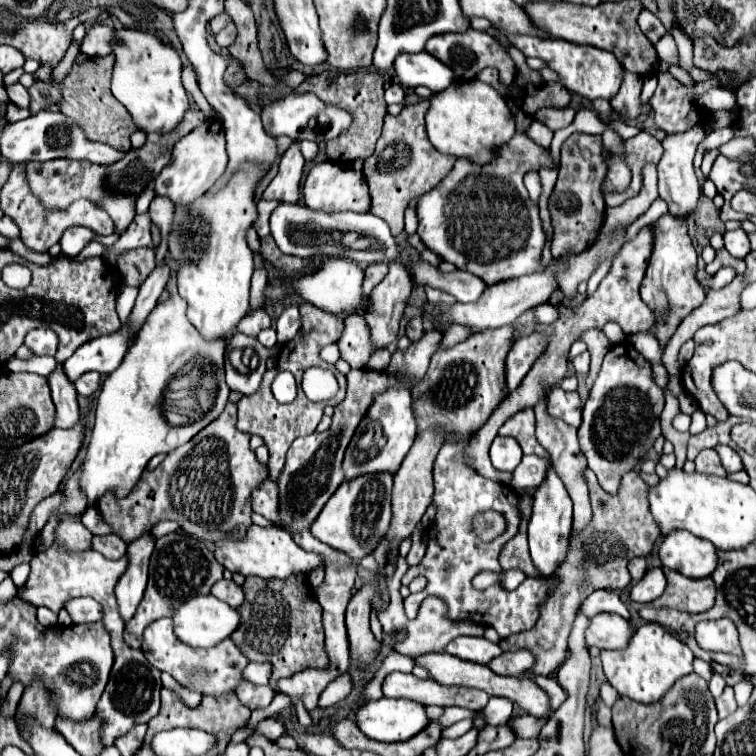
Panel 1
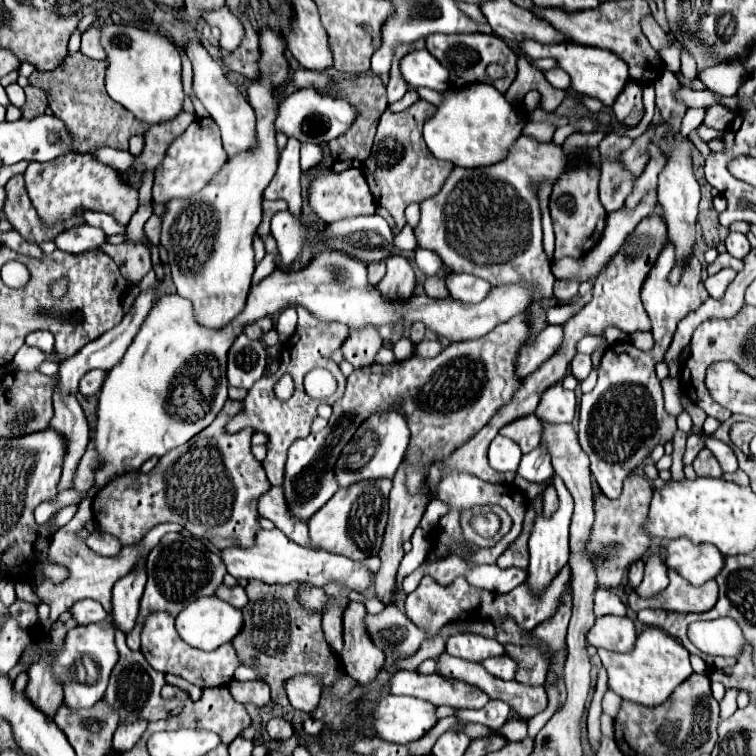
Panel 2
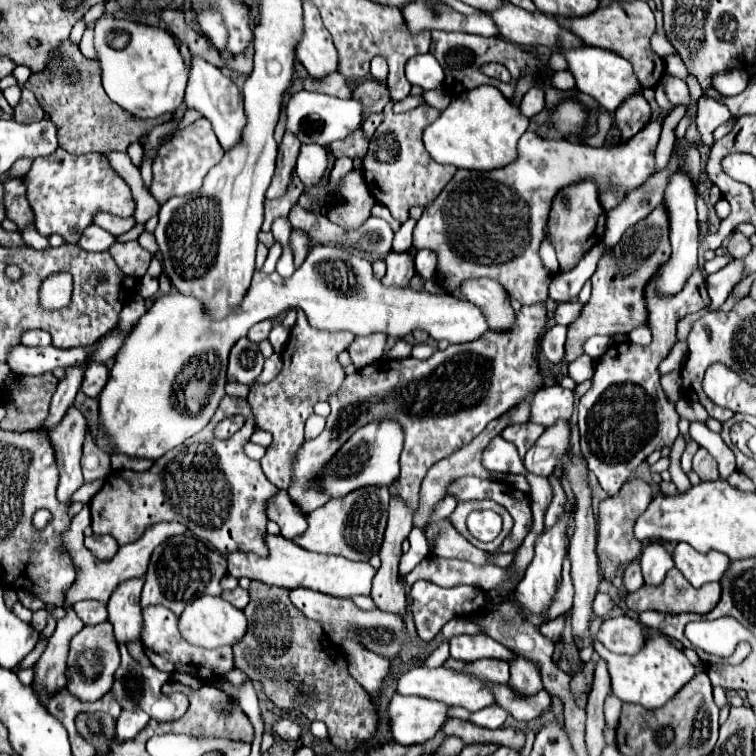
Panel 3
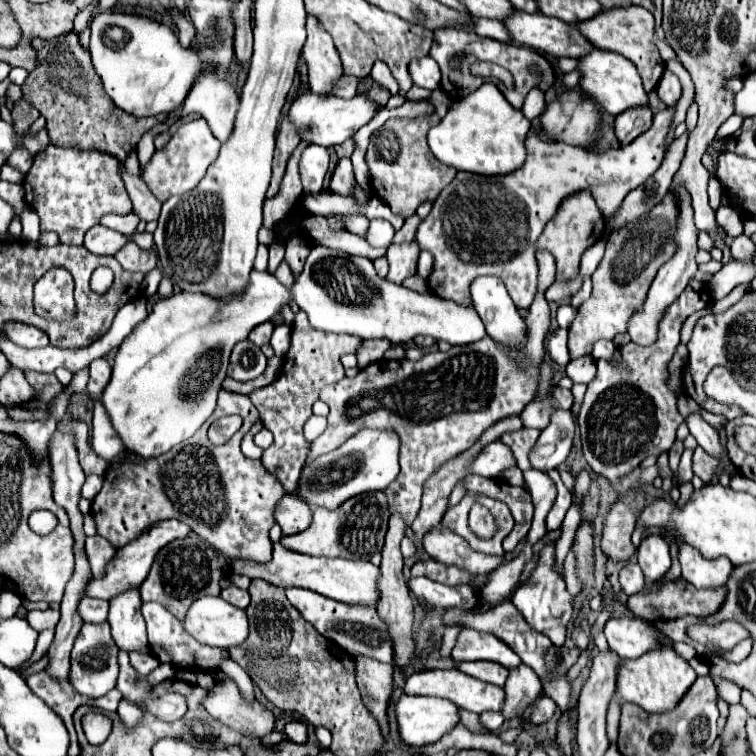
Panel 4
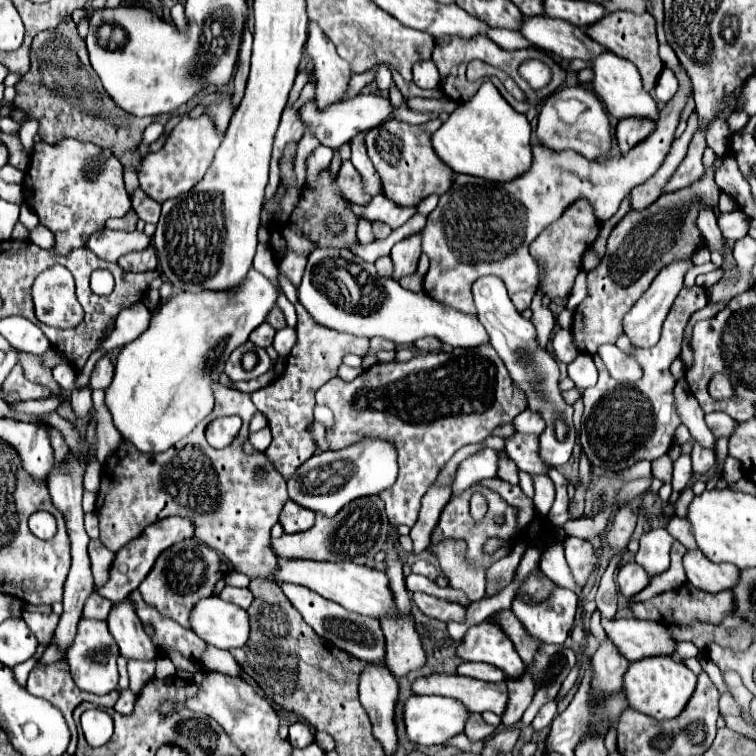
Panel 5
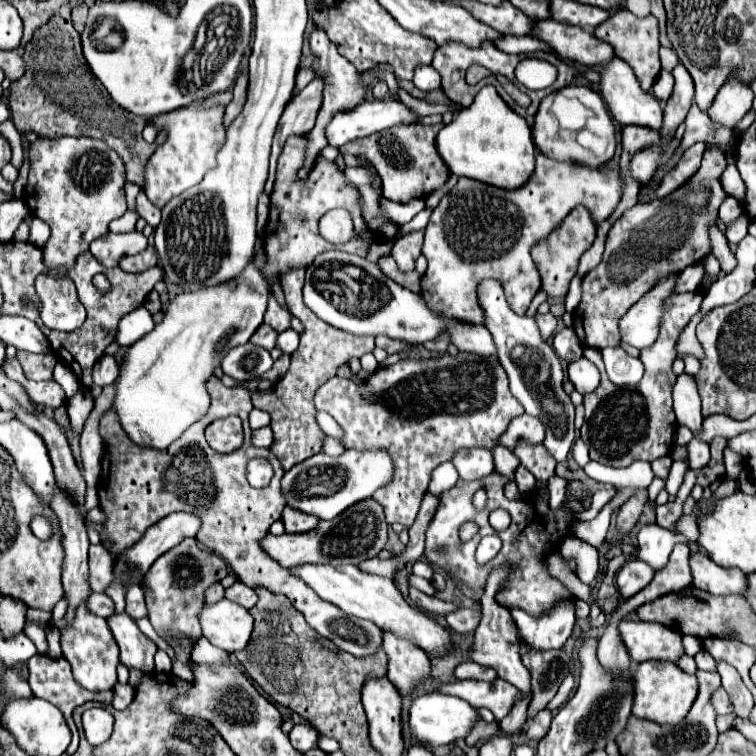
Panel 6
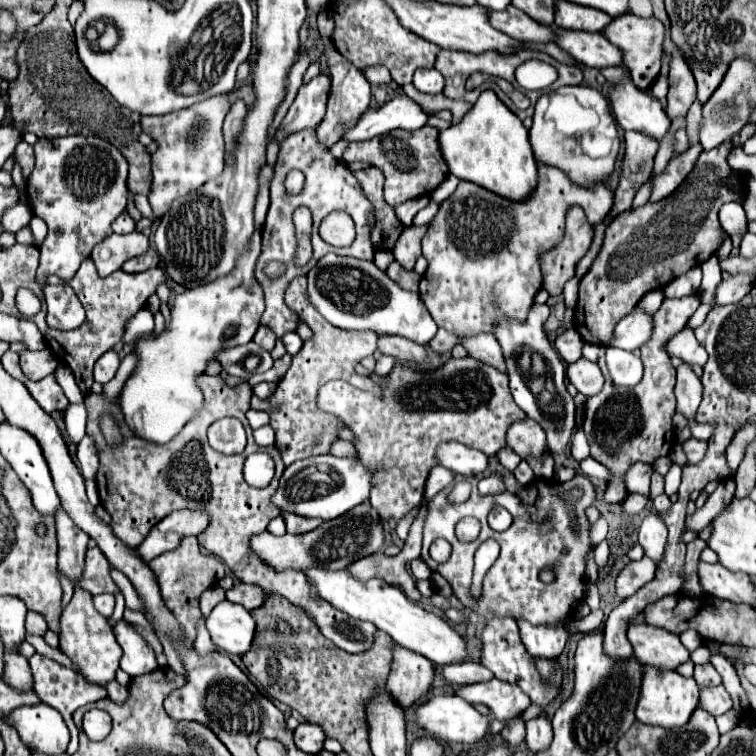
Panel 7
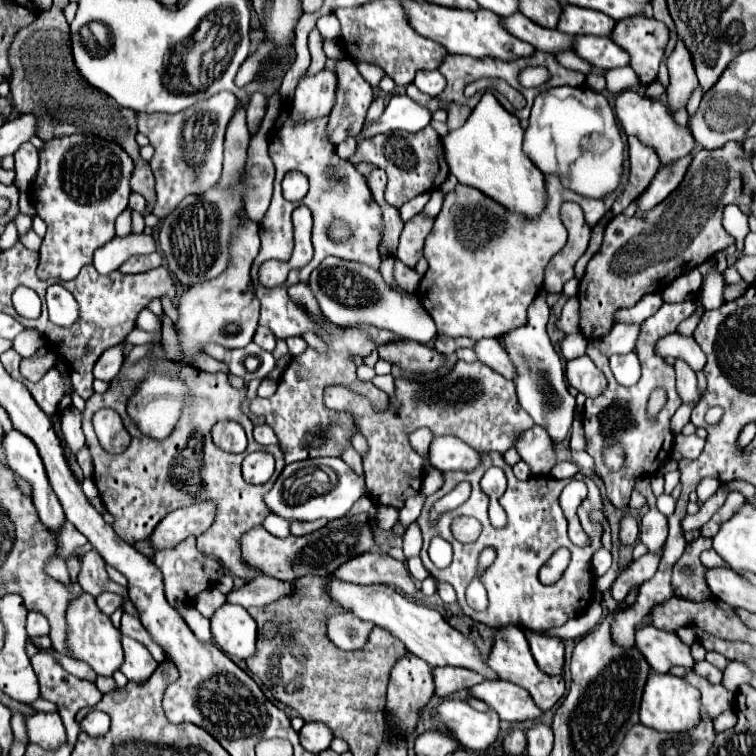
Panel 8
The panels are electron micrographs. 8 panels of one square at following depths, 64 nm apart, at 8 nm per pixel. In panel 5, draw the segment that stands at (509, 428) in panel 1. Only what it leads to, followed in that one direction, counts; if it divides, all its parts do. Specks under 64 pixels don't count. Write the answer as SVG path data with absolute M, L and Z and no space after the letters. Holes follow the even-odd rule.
M520 434L506 438L508 456L516 462L516 466L522 472L528 474L546 474L550 468L544 466L544 462L538 458L538 438L534 434Z

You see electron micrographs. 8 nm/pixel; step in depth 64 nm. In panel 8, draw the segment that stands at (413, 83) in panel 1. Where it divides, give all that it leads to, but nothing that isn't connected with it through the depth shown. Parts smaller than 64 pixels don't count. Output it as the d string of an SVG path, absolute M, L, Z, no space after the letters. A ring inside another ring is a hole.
M420 70L420 72L416 72L414 84L420 92L430 94L430 96L438 96L446 88L446 80L438 70Z

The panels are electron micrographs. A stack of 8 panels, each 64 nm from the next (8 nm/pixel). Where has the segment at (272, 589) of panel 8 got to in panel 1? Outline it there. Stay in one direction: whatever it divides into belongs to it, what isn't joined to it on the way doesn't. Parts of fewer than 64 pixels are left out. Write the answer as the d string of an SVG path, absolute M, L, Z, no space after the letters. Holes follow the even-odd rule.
M224 578L218 580L218 582L212 586L210 594L216 596L216 598L220 598L220 600L224 600L224 602L230 604L232 608L238 608L238 606L242 604L242 600L244 600L242 588L240 588L238 584L234 584L232 580L224 580Z

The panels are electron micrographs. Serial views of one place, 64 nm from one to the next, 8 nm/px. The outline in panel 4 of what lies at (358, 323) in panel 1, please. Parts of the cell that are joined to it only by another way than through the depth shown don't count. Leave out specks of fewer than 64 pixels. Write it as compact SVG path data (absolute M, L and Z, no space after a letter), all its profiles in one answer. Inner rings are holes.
M368 338L368 340L362 340L360 348L356 350L358 368L366 368L368 364L380 360L388 348L390 348L390 340L386 340L386 338Z

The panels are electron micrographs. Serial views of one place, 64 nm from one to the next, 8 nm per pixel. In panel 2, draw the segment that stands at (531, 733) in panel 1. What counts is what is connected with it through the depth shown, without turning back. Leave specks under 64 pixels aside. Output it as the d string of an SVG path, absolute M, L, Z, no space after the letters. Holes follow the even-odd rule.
M512 718L498 732L504 732L504 736L508 736L510 742L524 740L528 736L528 720L524 720L524 718Z

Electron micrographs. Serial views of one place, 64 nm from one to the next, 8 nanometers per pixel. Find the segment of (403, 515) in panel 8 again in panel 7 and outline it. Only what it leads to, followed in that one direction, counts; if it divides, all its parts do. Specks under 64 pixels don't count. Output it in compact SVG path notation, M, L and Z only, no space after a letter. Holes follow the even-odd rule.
M414 510L414 512L412 512L412 514L408 514L404 520L400 520L400 522L398 522L398 526L396 526L396 534L398 534L398 538L400 538L400 540L406 540L406 538L408 538L410 524L412 524L412 520L414 520L416 512L418 512L418 510Z

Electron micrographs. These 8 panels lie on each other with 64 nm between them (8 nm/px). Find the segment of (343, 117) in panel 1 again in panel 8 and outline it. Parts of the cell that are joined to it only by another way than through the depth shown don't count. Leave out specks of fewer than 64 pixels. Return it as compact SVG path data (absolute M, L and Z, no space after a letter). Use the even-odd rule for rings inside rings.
M394 94L390 98L384 114L374 122L364 124L358 138L372 138L376 134L390 132L390 130L418 132L424 126L428 126L430 118L432 118L432 114L428 112L428 108L416 104L406 94Z

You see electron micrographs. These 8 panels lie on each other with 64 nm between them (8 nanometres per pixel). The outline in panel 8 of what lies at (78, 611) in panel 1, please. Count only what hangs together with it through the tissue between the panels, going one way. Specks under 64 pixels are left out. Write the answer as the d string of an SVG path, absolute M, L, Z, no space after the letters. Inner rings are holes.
M104 592L96 598L96 604L100 608L100 612L104 612L106 616L110 616L118 606L122 606L122 598L118 594L110 594L110 592Z

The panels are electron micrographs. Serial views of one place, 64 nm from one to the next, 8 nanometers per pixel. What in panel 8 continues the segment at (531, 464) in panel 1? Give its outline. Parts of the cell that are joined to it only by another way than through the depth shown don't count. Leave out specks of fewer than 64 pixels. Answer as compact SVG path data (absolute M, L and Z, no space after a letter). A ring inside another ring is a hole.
M538 296L528 308L528 322L520 328L506 332L500 340L504 342L504 348L516 368L514 386L516 386L518 404L532 416L532 420L538 426L546 428L546 432L550 434L554 444L560 444L566 440L570 426L574 422L576 402L574 402L574 396L568 392L560 356L554 350L554 346L550 344L550 338L546 334L548 316L550 316L550 308L548 308L546 300Z

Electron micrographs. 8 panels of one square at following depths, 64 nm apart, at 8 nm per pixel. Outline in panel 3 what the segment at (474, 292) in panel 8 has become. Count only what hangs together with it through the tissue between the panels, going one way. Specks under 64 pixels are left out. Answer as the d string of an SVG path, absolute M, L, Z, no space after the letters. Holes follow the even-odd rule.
M652 120L648 128L640 130L628 142L614 148L592 148L592 146L570 142L564 138L546 140L536 136L532 130L528 130L518 142L516 160L512 160L508 166L498 170L488 170L488 172L458 170L454 174L454 178L446 184L446 188L438 194L438 198L428 206L424 206L424 214L414 228L414 248L428 248L436 252L438 256L436 280L440 280L442 288L456 298L462 298L458 292L460 280L492 278L500 282L504 290L512 292L512 296L518 296L522 304L546 302L552 274L542 264L538 250L544 238L544 226L548 220L552 196L560 188L586 178L596 180L598 188L604 188L606 184L616 184L618 190L622 192L630 192L632 188L644 184L644 180L654 172L654 150L660 138L660 130L662 130L662 120Z

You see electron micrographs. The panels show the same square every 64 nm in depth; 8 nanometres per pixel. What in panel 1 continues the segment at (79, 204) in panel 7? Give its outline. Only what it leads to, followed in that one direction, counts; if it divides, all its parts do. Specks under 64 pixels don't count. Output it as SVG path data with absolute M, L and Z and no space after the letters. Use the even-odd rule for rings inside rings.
M52 160L52 162L40 162L40 164L26 164L26 172L28 172L28 182L32 192L40 198L40 202L46 204L48 210L64 210L70 202L78 198L92 200L100 204L104 210L108 210L108 214L114 220L116 234L122 234L136 216L134 196L116 196L104 188L104 178L106 178L104 166L92 164L88 160Z

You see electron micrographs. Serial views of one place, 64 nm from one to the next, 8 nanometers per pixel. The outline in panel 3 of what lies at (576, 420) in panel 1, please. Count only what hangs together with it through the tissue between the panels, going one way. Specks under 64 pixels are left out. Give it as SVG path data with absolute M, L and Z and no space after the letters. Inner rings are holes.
M560 384L544 386L534 396L530 420L536 420L544 426L552 426L560 418L568 418L566 412L572 412L572 408L574 408L574 392L572 390L566 390Z

